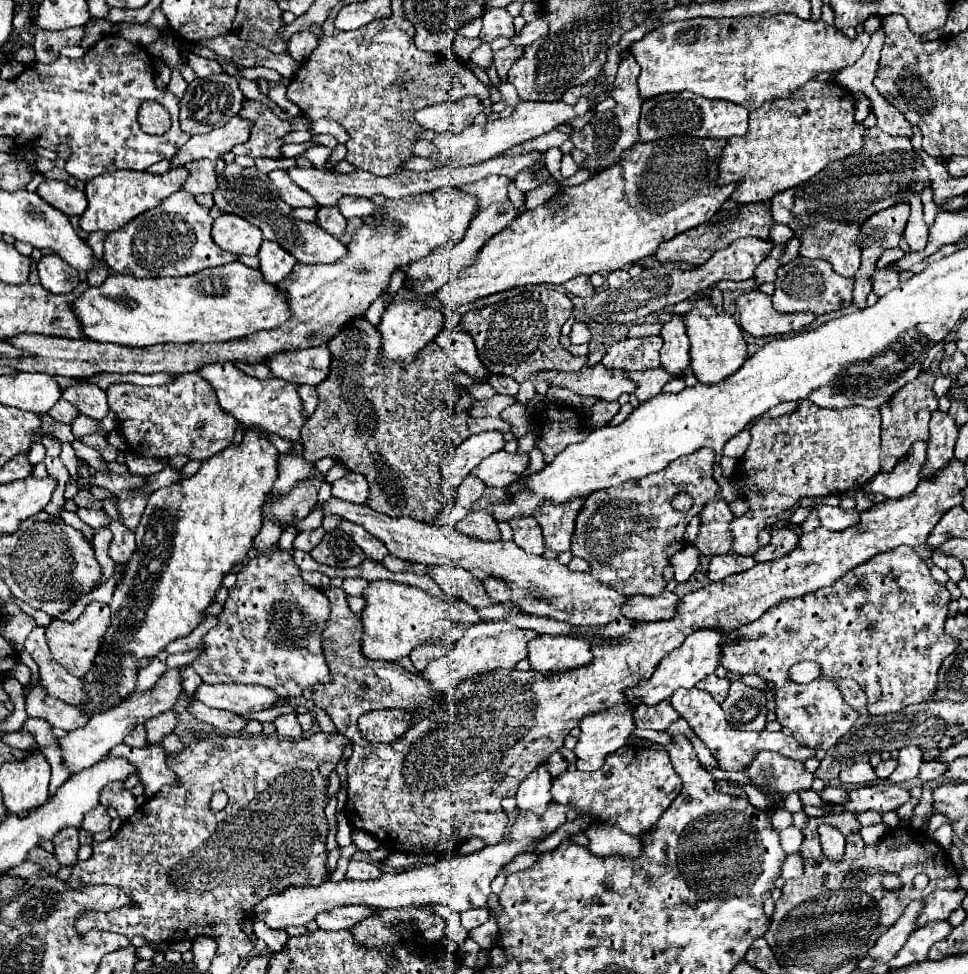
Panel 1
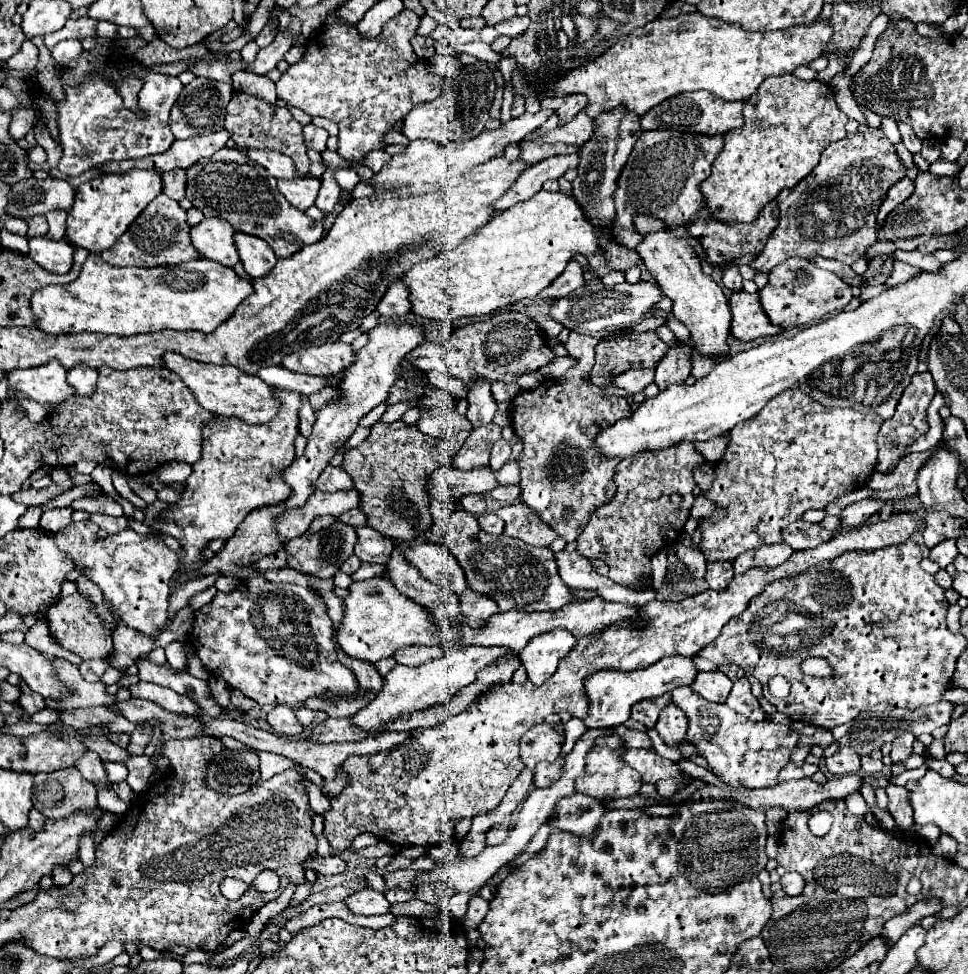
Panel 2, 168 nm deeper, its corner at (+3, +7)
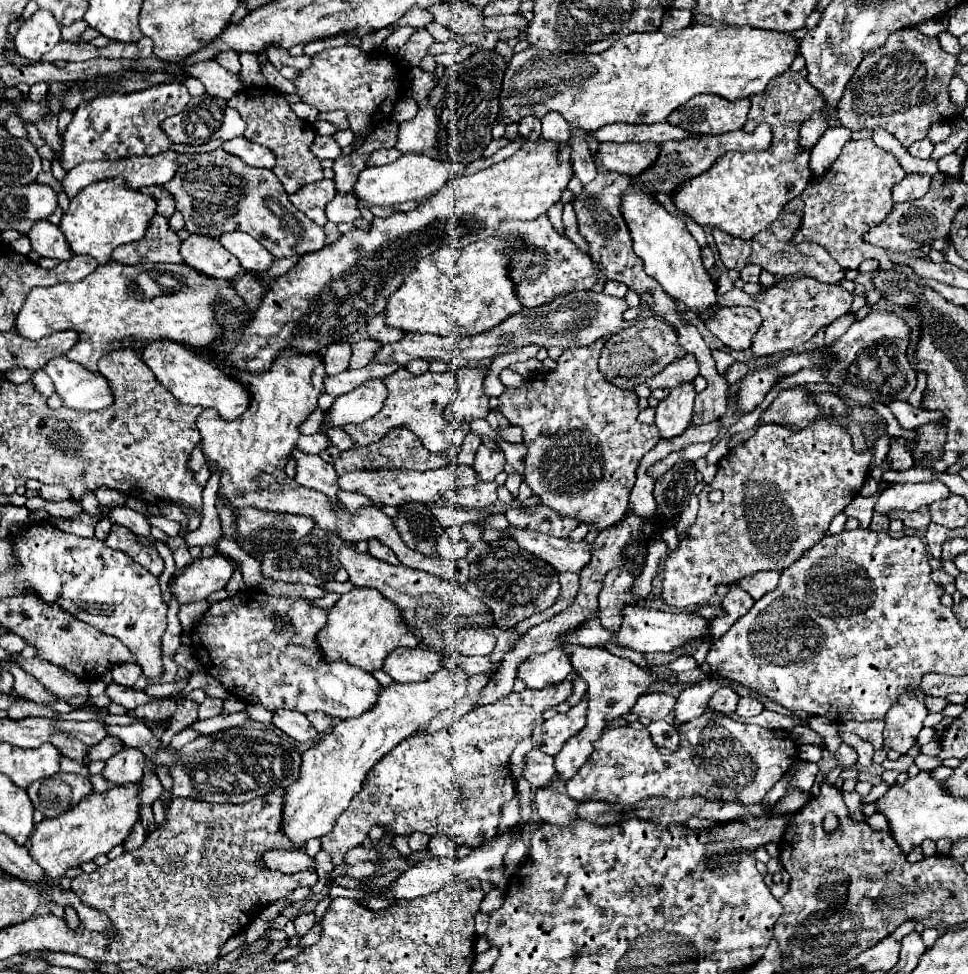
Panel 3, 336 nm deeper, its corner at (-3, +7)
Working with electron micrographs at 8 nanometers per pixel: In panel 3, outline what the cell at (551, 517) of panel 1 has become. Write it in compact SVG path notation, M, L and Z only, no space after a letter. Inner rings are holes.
M604 339L586 347L564 349L554 371L540 373L522 387L506 387L500 395L500 411L504 417L512 425L520 425L524 429L524 445L528 447L524 481L544 505L560 515L592 523L594 529L606 529L624 517L628 497L636 481L636 469L642 457L660 441L656 425L644 425L638 421L640 409L636 391L608 383L598 371L602 347Z

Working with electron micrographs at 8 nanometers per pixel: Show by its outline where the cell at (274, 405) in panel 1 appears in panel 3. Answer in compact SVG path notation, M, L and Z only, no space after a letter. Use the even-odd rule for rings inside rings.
M152 341L142 349L142 361L150 367L154 377L180 401L188 405L212 407L224 419L236 419L248 409L248 391L238 383L232 381L222 369L218 369L212 361L176 345L172 341Z

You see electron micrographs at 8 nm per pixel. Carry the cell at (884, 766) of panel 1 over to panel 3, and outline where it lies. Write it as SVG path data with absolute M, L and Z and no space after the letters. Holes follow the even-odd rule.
M840 733L840 737L842 737L844 743L848 743L850 747L856 749L856 753L858 753L858 765L860 765L860 767L870 767L870 765L872 765L874 747L872 747L868 741L858 739L858 737L852 735L852 733Z

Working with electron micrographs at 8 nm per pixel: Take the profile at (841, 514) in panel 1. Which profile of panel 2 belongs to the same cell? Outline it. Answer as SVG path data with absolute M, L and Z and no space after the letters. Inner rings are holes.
M864 499L864 501L850 503L840 511L840 521L842 521L842 525L850 525L850 527L862 525L862 523L866 523L866 519L870 515L878 513L880 507L882 507L880 499Z

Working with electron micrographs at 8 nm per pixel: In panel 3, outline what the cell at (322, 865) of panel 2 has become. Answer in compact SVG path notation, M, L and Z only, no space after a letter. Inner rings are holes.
M270 849L262 855L260 863L266 869L282 871L282 873L298 873L298 871L314 869L314 859L308 857L304 851L292 853L292 851L282 851L282 849Z

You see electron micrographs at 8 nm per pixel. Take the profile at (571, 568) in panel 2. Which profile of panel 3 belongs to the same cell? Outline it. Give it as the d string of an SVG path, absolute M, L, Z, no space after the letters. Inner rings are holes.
M512 525L506 529L504 537L516 541L524 551L544 559L558 573L562 571L580 573L580 569L590 561L592 543L584 539L582 541L570 541L568 537L558 539L558 537L548 537L544 533L536 533L528 529L516 529Z

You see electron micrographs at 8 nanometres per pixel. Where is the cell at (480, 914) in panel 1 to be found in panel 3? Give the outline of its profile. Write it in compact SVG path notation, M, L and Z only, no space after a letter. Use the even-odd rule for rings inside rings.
M492 889L490 893L486 893L482 905L480 905L480 911L482 913L492 913L496 909L500 909L500 905L504 903L504 893L498 891L498 889Z

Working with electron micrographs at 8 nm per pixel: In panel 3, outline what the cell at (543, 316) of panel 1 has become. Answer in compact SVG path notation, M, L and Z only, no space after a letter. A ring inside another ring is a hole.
M484 367L458 371L458 395L444 409L446 421L470 423L474 419L484 419L488 415L490 397L482 389L486 375L488 375L488 369L484 369Z

